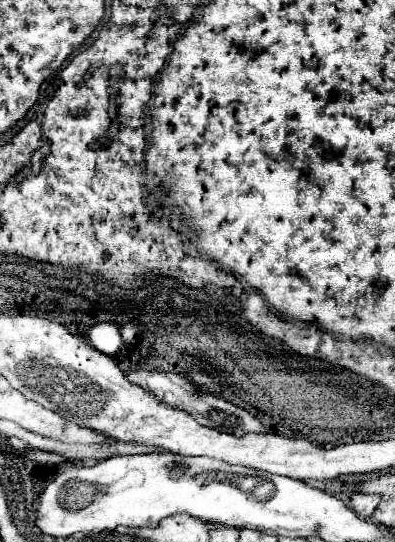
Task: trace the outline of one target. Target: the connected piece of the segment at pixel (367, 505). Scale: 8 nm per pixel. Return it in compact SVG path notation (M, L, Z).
M353 493L351 495L351 505L361 517L371 517L377 503L379 503L379 495L373 495L373 493Z

